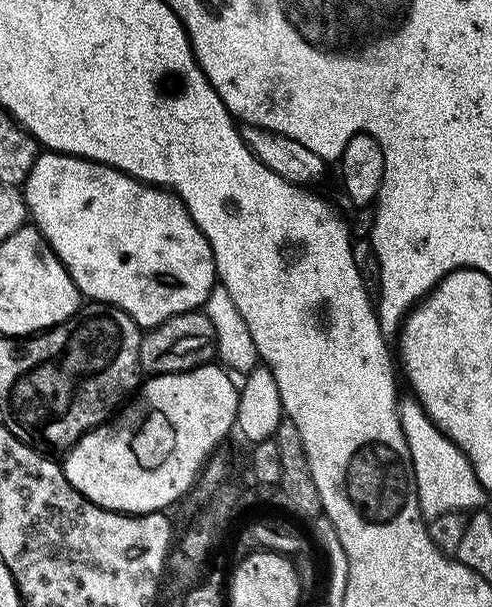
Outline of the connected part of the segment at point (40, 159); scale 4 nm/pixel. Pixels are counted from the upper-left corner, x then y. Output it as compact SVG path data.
M45 150L43 153L37 154L28 178L22 184L22 190L30 212L31 222L44 234L45 241L52 246L52 252L58 256L64 268L70 273L70 277L79 289L81 296L88 301L108 303L111 307L122 309L141 329L156 327L162 321L166 321L178 313L203 308L213 287L217 286L216 262L214 261L214 253L210 249L210 241L206 241L202 229L198 229L198 225L190 217L183 201L163 187L141 183L139 179L130 177L118 169L83 159L77 155L63 155L57 151Z

